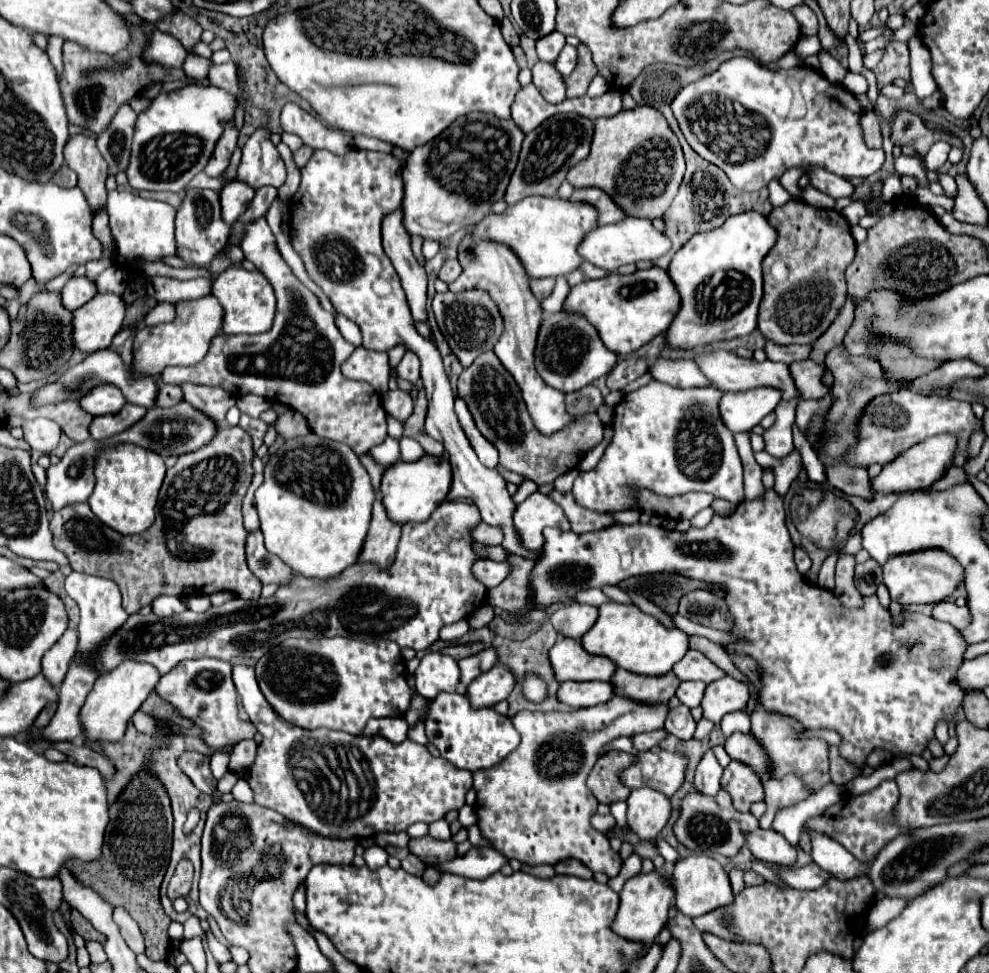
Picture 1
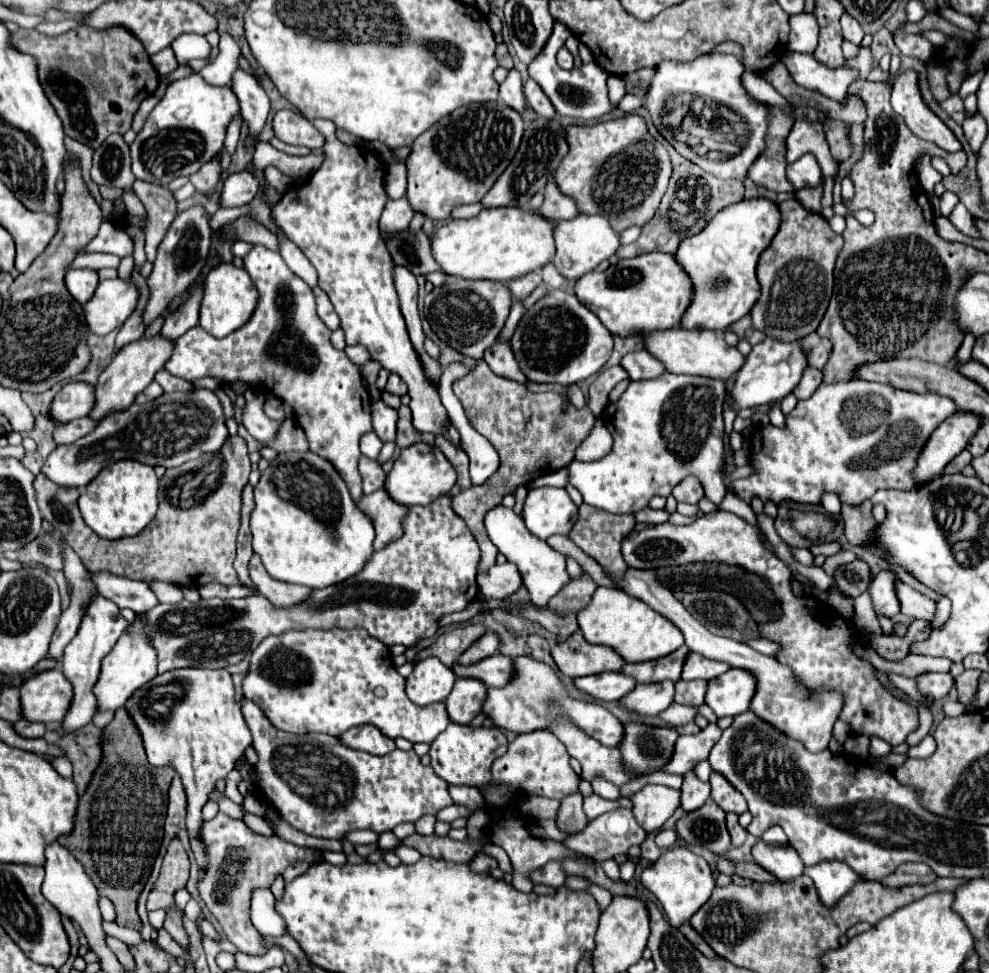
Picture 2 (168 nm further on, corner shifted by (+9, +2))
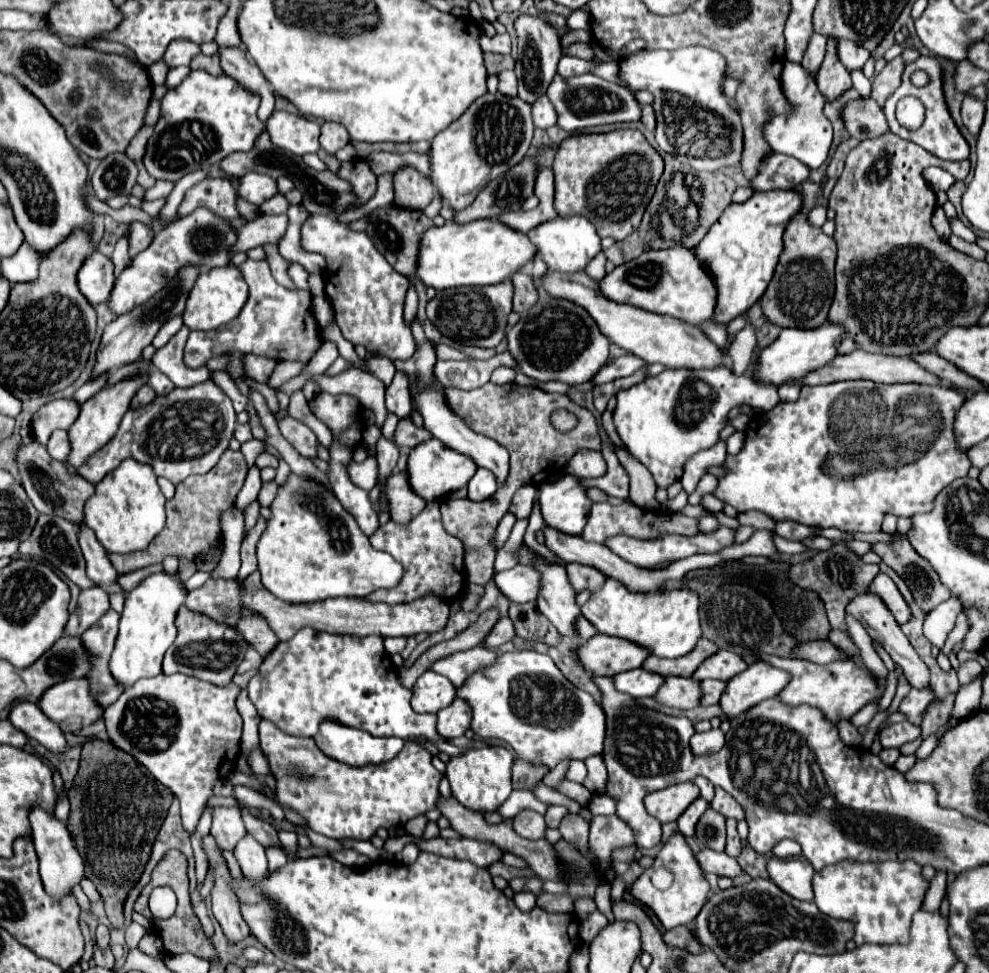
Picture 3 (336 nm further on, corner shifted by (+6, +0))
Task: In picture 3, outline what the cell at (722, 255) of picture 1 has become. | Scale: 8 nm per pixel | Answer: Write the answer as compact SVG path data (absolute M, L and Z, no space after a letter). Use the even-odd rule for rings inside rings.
M766 191L754 193L748 201L728 205L722 217L710 227L696 247L698 259L710 269L718 287L718 303L714 319L728 323L736 315L746 313L766 291L778 257L782 253L782 235L788 221L800 213L802 195L798 191Z

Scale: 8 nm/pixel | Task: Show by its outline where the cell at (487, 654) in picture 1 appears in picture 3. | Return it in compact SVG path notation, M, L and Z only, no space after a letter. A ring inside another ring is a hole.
M500 617L498 623L494 625L494 629L488 633L484 645L486 645L488 649L494 649L494 651L496 651L500 645L512 641L514 635L516 635L516 631L514 631L512 619L510 619L510 617Z

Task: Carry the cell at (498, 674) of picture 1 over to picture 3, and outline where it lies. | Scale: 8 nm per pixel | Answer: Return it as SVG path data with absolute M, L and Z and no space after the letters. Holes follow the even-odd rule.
M454 699L452 705L438 711L436 731L444 739L450 741L454 737L464 735L468 727L470 727L470 707L462 699Z

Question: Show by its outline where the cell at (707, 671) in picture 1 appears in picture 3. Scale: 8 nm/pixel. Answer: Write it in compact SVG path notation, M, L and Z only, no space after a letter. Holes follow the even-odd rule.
M718 651L714 657L708 657L696 671L694 671L694 679L696 681L704 681L704 679L720 679L720 681L728 681L734 675L742 673L746 669L746 661L732 653L732 651Z

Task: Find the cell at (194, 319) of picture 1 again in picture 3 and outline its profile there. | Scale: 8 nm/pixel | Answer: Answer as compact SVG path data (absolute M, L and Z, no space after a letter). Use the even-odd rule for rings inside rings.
M136 377L130 381L122 381L114 387L102 389L98 391L92 399L88 399L86 403L82 403L80 407L80 415L76 419L76 423L68 429L68 437L70 437L70 455L66 459L66 467L70 473L78 473L78 469L98 451L102 449L118 431L118 425L122 421L122 415L130 409L130 399L132 395L138 391L138 387L144 385L144 377Z

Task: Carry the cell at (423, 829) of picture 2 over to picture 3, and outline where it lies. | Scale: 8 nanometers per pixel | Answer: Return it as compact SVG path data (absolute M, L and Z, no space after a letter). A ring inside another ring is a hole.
M418 815L418 817L414 817L414 819L410 819L406 825L404 825L404 829L408 831L408 835L412 835L412 837L420 837L422 833L424 833L424 827L426 827L426 817L424 815Z

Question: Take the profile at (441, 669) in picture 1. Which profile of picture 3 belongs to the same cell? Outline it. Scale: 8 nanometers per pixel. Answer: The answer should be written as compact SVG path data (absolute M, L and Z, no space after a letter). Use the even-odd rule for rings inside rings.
M426 671L418 677L412 689L412 709L416 713L438 713L448 707L456 697L454 685L446 681L446 677Z

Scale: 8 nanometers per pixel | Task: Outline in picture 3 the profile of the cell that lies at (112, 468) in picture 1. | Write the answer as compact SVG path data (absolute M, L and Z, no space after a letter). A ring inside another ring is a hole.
M126 459L114 473L108 473L108 477L96 485L96 493L84 507L84 521L96 533L98 541L108 553L132 553L146 549L158 531L162 531L166 521L164 503L166 499L150 465Z

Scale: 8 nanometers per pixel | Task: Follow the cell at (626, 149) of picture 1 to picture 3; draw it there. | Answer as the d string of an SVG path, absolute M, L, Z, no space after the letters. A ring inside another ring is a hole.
M616 129L610 133L584 133L564 139L556 151L552 169L556 175L556 213L562 217L584 215L600 237L622 241L638 229L642 213L662 175L664 161L640 131Z

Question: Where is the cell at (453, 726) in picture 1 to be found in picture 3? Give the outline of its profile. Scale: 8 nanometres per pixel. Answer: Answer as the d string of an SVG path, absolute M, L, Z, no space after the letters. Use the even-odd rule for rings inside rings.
M506 747L470 749L462 757L452 757L446 765L446 779L450 781L452 797L470 811L494 813L512 793L512 763L514 755Z

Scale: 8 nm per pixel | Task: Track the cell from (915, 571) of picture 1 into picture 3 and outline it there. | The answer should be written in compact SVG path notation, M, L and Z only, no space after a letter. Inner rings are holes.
M866 593L854 597L854 599L850 601L850 605L846 605L846 615L852 615L852 617L856 617L856 619L862 621L862 625L864 625L866 631L868 631L868 635L870 635L874 641L878 641L878 643L888 651L888 655L892 657L892 661L894 661L898 667L902 667L902 671L904 671L904 675L906 675L906 679L908 679L908 683L910 683L912 687L916 687L916 689L926 689L926 687L930 687L930 671L928 671L928 667L926 667L924 661L918 657L918 653L914 651L914 647L910 645L910 641L906 639L906 635L900 631L900 625L894 621L892 613L888 613L886 605L882 605L882 601L878 601L878 597L870 597L870 595L866 595Z

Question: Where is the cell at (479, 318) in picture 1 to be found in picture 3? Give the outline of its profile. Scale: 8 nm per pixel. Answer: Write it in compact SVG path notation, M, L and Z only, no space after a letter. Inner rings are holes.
M512 279L486 287L442 289L432 301L428 301L426 315L444 337L460 345L496 347L506 337L506 317L512 311L512 293Z

